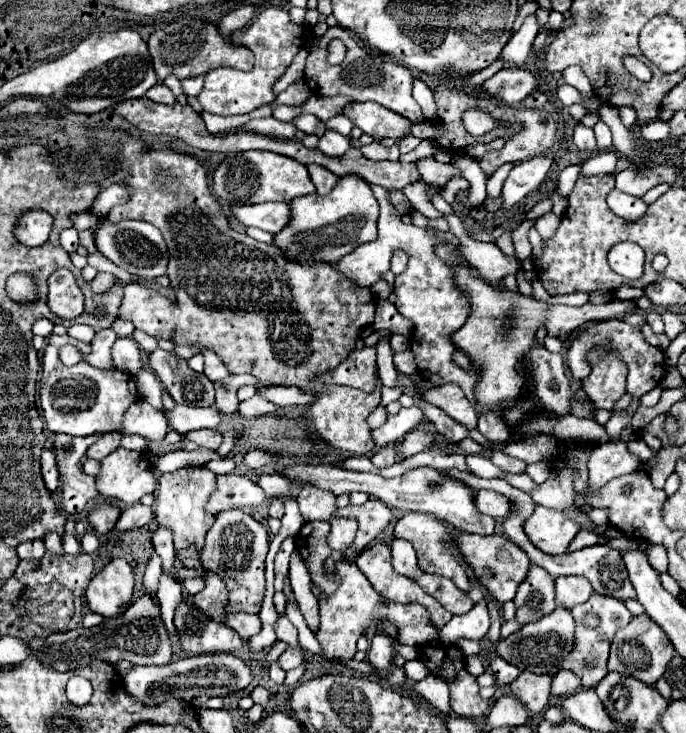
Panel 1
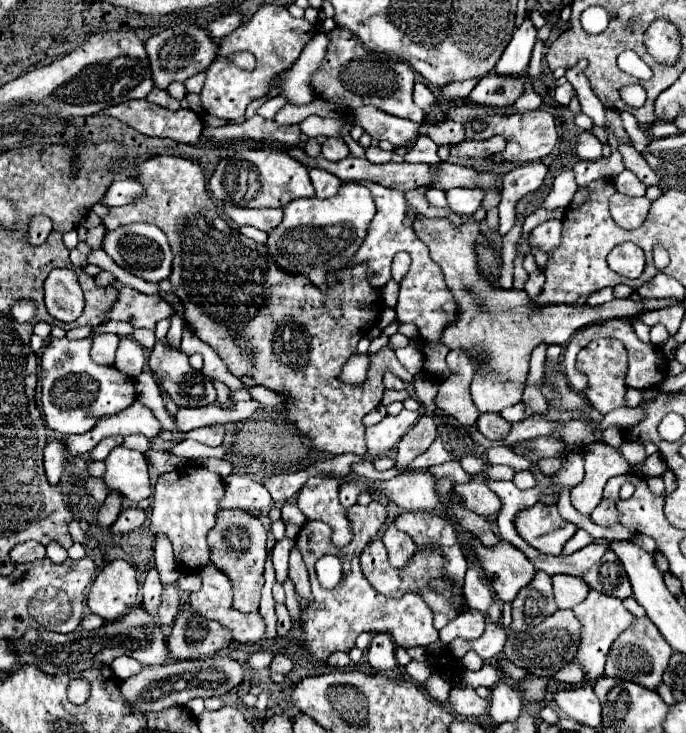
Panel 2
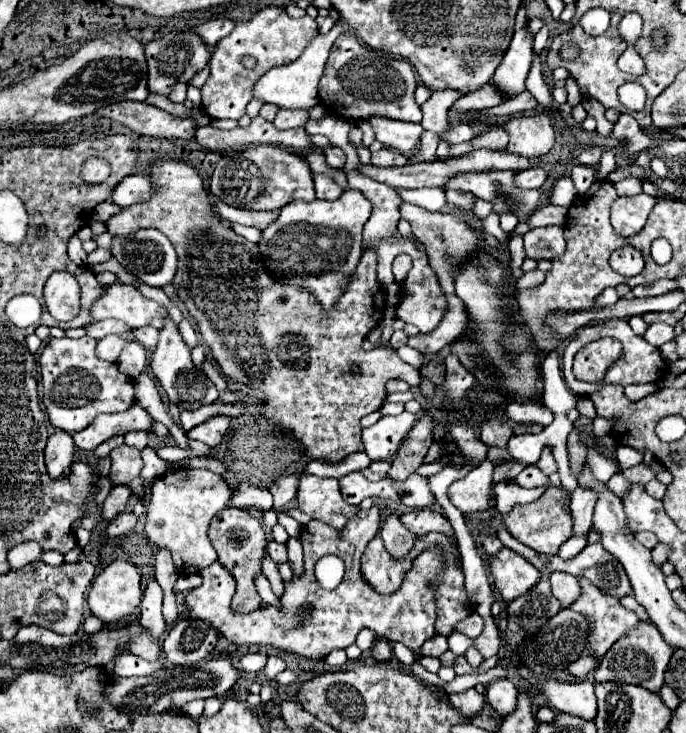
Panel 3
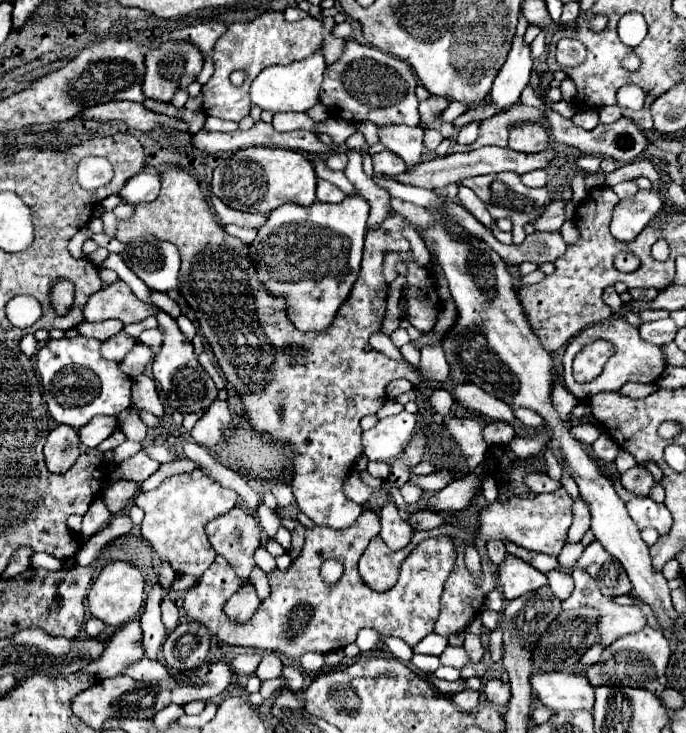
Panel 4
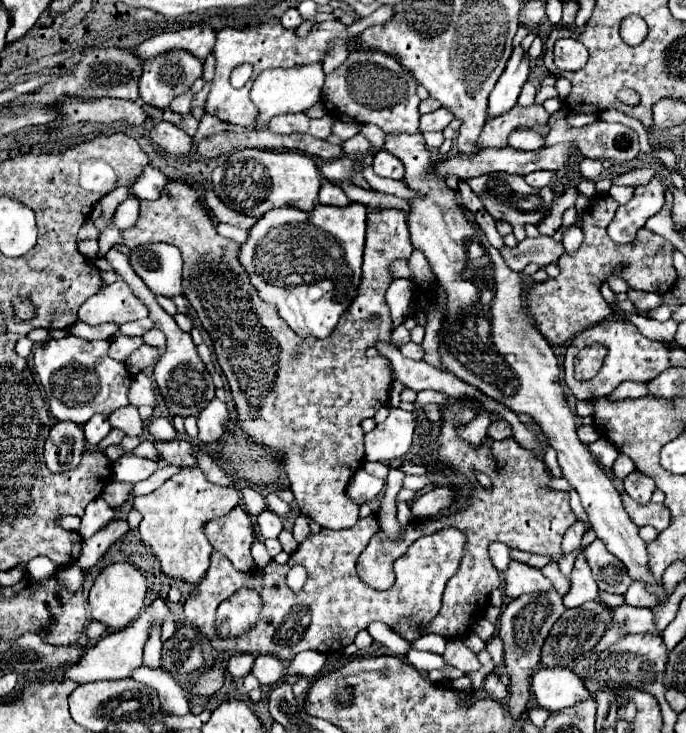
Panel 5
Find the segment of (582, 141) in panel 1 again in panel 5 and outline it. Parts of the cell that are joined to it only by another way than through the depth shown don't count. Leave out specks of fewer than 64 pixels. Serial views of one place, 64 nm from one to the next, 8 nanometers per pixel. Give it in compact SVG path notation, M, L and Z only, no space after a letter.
M586 158L586 160L580 162L580 172L582 172L582 176L586 180L596 182L596 180L600 180L604 176L604 166L602 166L600 160L588 160Z

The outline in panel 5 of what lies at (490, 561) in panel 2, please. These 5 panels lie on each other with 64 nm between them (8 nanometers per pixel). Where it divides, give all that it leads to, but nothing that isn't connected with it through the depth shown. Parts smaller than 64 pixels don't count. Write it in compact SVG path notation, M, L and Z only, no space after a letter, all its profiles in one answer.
M514 560L510 562L504 578L506 578L506 594L510 598L518 598L518 596L530 594L530 592L552 590L552 582L548 578L544 578L538 568L530 568L530 566L514 562Z

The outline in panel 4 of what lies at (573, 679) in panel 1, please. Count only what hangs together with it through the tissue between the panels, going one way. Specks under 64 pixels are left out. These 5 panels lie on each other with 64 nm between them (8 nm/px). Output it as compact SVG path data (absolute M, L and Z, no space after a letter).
M598 642L598 644L594 644L584 656L582 656L582 660L580 660L580 664L576 666L576 672L578 674L584 674L584 668L586 666L590 666L590 664L596 664L598 660L600 660L600 654L602 654L602 650L604 650L604 644L602 642Z

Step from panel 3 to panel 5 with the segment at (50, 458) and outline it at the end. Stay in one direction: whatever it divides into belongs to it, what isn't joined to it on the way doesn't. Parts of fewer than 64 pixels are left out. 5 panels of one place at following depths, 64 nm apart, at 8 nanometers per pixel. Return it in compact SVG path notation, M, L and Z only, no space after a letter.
M56 422L44 444L44 460L50 472L74 470L86 450L86 438L80 424Z

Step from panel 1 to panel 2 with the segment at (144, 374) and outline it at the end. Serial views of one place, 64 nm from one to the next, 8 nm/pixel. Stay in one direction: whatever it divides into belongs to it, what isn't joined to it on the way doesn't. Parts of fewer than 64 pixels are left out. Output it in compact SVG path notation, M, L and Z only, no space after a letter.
M144 370L136 380L136 394L138 394L138 400L144 402L144 406L148 406L154 416L160 420L162 428L164 430L170 430L174 434L174 440L176 442L182 442L184 440L184 432L180 432L176 428L176 420L168 414L168 410L164 408L164 402L162 402L162 396L160 396L160 388L158 388L158 382L154 380L152 372Z

